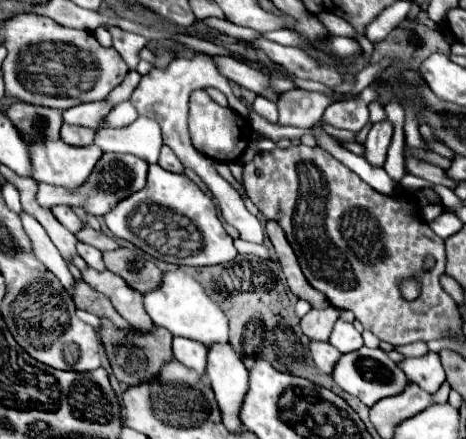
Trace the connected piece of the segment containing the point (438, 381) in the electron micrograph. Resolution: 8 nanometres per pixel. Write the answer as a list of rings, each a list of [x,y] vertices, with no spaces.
[[[427,353],[419,359],[405,359],[403,363],[399,363],[399,367],[427,393],[437,393],[447,379],[437,353]]]

